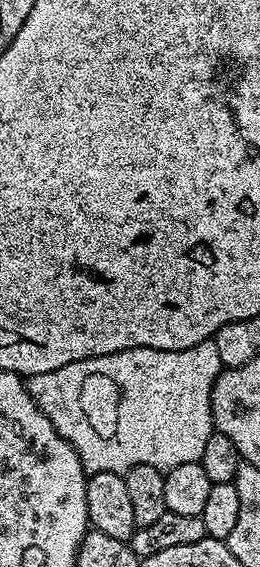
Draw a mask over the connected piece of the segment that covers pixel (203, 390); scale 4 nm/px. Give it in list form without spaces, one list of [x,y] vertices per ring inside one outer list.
[[[208,339],[184,351],[136,347],[112,355],[80,359],[76,363],[56,367],[56,371],[44,371],[25,378],[25,383],[36,407],[48,415],[52,427],[56,427],[58,434],[77,451],[87,474],[124,475],[137,465],[169,471],[180,467],[180,463],[201,462],[204,446],[216,432],[212,419],[212,387],[223,368],[216,343]]]

